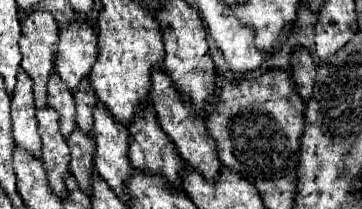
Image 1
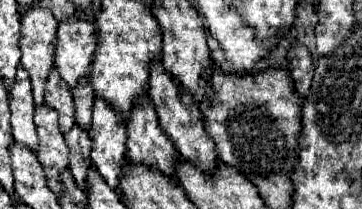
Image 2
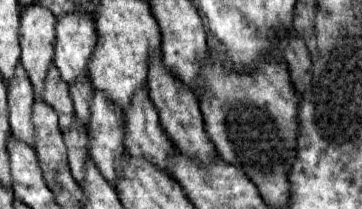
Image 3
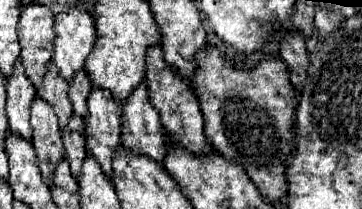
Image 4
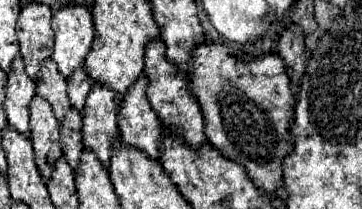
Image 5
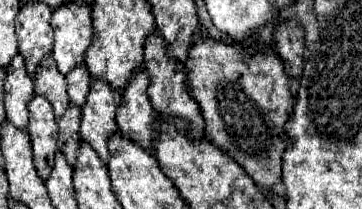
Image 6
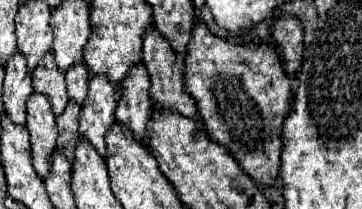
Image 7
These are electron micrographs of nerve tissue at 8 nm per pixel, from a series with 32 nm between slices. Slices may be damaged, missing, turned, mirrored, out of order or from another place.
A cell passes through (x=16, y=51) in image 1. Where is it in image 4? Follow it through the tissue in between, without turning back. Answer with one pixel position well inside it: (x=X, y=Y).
(x=0, y=31)

